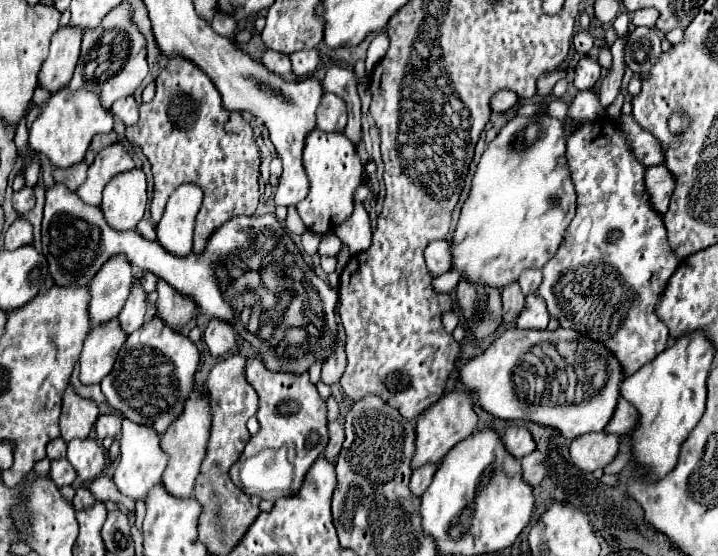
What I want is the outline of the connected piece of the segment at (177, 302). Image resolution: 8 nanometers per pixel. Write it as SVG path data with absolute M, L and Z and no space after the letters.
M164 280L156 282L156 292L158 292L158 300L156 300L158 318L162 318L170 328L180 328L190 322L190 318L194 316L194 310L196 310L194 300L184 298L180 292L176 292Z

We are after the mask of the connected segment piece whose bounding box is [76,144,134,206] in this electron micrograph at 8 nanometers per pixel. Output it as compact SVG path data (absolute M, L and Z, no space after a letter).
M112 144L110 148L104 148L94 164L88 168L86 182L76 190L76 194L90 206L100 206L102 202L102 190L104 186L118 174L128 172L134 168L134 160L130 154L120 146Z

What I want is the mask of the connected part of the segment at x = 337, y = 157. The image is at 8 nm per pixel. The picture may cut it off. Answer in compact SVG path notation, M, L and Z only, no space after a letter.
M316 128L306 138L304 168L310 178L310 192L296 206L298 214L308 230L316 234L332 232L352 214L354 190L364 182L364 168L362 168L360 156L354 144L344 134L328 134Z

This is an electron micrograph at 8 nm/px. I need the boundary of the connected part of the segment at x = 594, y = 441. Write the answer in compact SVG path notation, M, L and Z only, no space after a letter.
M590 432L586 436L578 436L570 444L572 462L584 470L594 472L596 468L608 466L618 454L618 436L606 432Z

